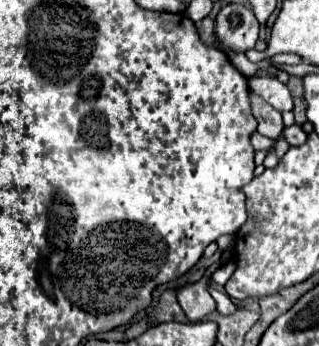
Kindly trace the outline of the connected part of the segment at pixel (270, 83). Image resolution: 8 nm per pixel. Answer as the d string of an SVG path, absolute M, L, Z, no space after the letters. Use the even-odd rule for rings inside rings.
M253 76L253 78L249 78L249 88L253 92L257 92L263 100L267 100L279 112L293 108L287 86L283 82L279 82L275 76Z

